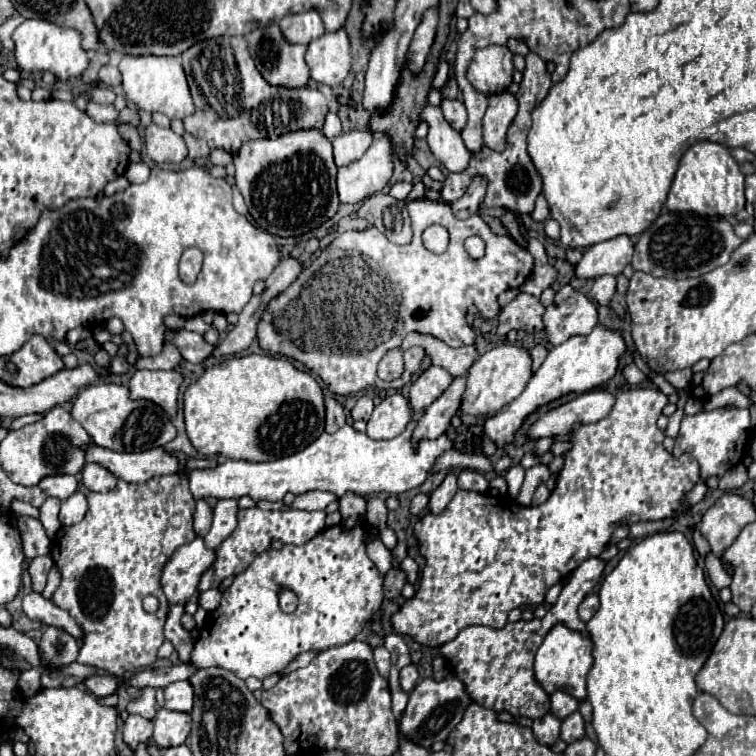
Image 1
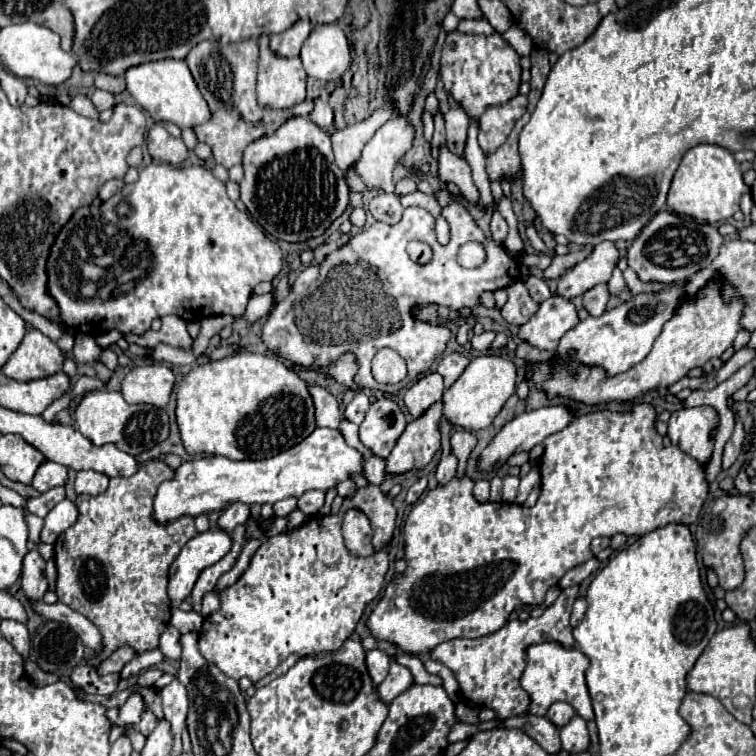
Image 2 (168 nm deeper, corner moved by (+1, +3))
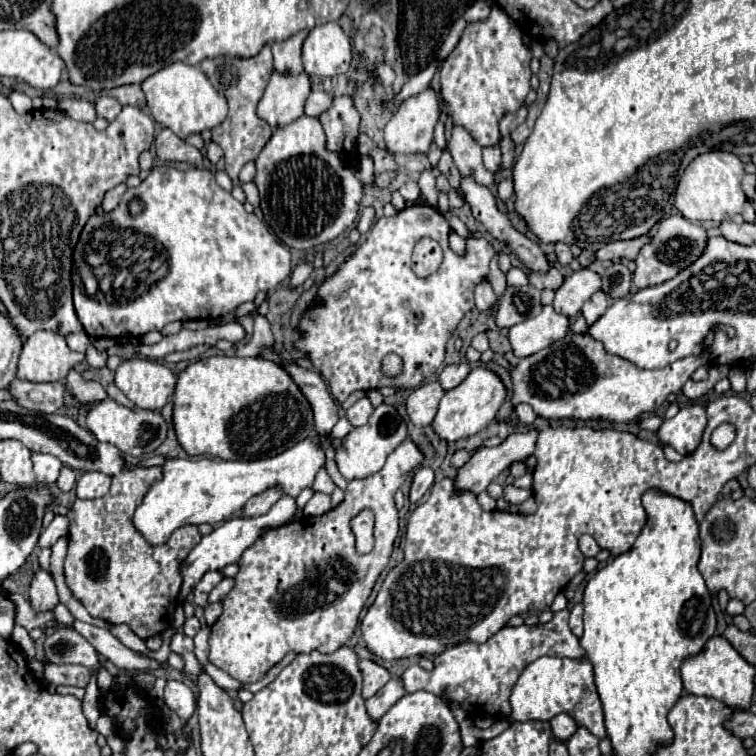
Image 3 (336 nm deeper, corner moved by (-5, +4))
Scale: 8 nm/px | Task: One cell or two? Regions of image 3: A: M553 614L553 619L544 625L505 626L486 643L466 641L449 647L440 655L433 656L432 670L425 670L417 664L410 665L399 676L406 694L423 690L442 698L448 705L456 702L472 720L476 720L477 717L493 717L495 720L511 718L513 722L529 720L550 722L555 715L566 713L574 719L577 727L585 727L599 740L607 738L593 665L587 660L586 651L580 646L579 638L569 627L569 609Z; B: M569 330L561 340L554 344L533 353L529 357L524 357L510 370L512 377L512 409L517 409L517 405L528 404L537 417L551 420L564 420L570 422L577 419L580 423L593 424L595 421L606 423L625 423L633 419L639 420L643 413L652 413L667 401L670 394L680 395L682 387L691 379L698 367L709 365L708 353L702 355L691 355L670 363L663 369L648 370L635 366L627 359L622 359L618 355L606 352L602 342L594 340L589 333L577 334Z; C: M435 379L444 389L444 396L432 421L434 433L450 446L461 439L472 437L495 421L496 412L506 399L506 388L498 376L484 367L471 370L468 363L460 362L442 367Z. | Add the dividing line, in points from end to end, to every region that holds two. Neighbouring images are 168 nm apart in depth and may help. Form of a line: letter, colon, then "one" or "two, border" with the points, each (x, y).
A: two, border (586, 660), (551, 655), (533, 660), (511, 688), (508, 697), (510, 717)
B: one
C: two, border (471, 370), (464, 380), (445, 391)

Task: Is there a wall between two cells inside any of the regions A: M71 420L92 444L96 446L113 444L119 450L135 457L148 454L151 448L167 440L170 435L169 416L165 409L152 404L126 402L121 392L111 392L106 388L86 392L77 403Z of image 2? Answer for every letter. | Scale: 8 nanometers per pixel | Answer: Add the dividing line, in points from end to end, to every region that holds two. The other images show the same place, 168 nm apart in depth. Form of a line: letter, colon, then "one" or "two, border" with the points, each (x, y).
A: one

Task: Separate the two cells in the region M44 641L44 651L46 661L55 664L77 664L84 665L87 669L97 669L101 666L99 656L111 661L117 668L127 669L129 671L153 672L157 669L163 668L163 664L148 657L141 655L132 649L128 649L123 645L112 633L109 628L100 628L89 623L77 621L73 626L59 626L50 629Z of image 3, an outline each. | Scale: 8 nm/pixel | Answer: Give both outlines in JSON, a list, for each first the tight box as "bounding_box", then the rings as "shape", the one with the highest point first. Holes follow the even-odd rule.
[{"bounding_box":[73,620,163,672],"shape":[[[77,620],[73,623],[73,627],[90,645],[94,646],[99,656],[102,655],[110,660],[117,668],[142,672],[153,672],[163,668],[163,664],[156,659],[128,649],[110,633],[109,628],[100,628]]]},{"bounding_box":[44,626,101,669],"shape":[[[73,626],[50,629],[44,641],[46,661],[55,664],[84,665],[87,669],[101,666],[99,654]]]}]

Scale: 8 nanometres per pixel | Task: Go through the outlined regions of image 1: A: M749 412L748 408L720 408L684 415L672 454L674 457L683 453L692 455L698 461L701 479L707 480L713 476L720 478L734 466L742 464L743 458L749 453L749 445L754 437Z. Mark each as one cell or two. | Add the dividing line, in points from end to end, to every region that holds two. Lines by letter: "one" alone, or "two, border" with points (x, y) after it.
A: one

